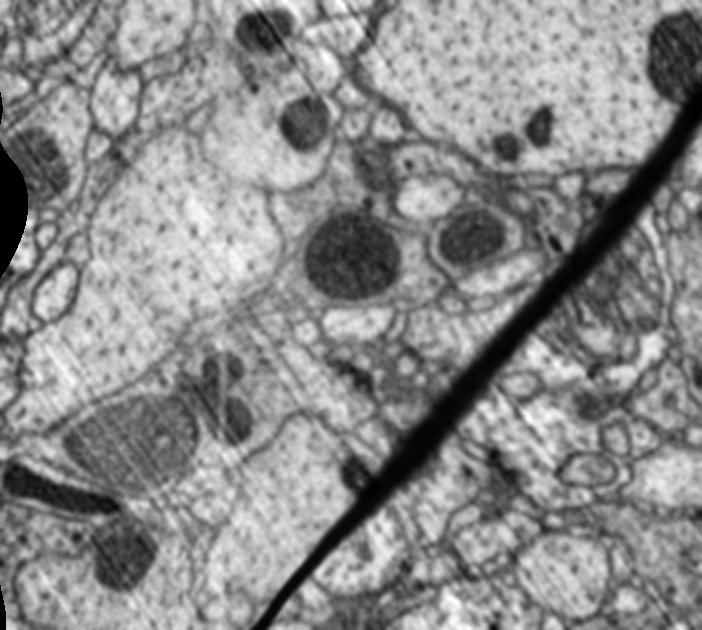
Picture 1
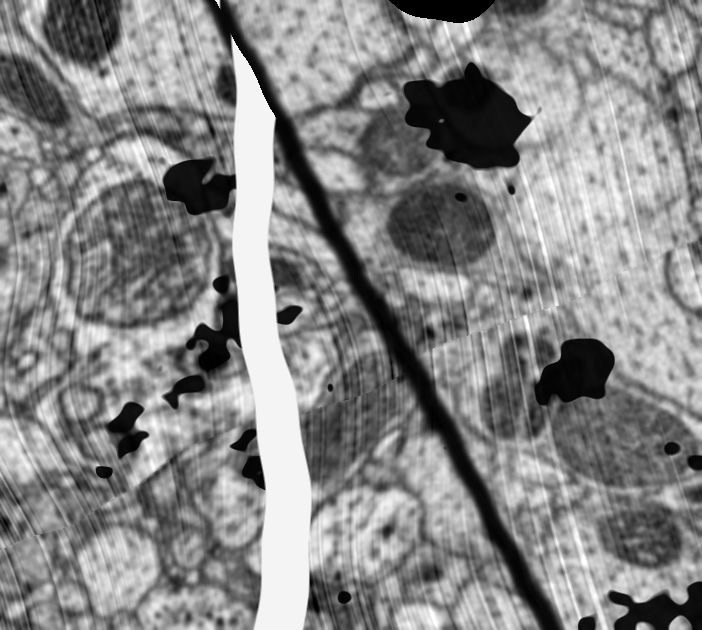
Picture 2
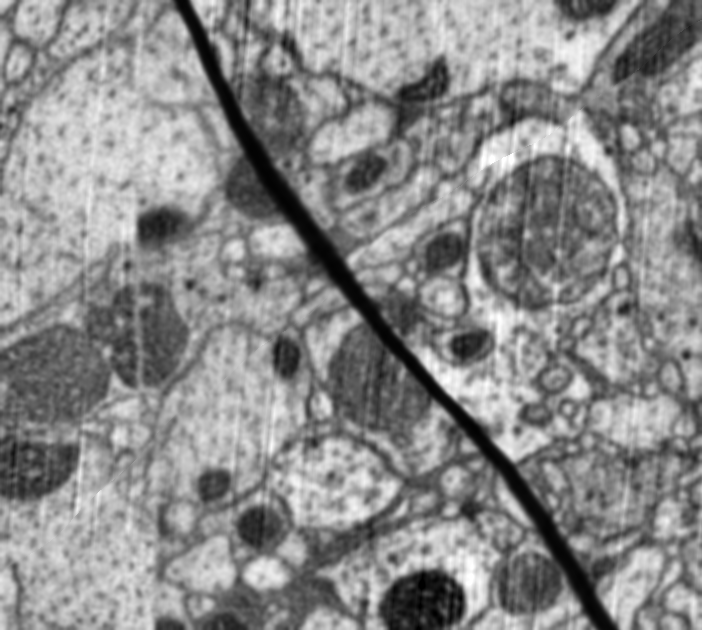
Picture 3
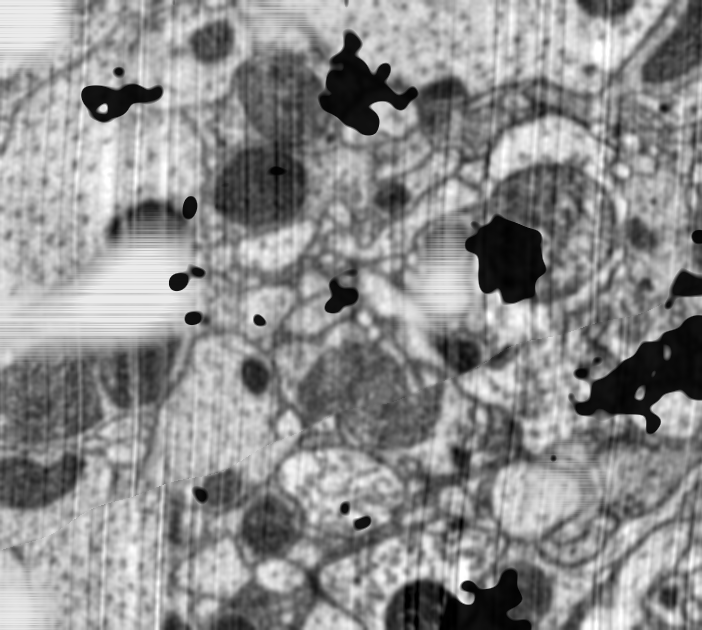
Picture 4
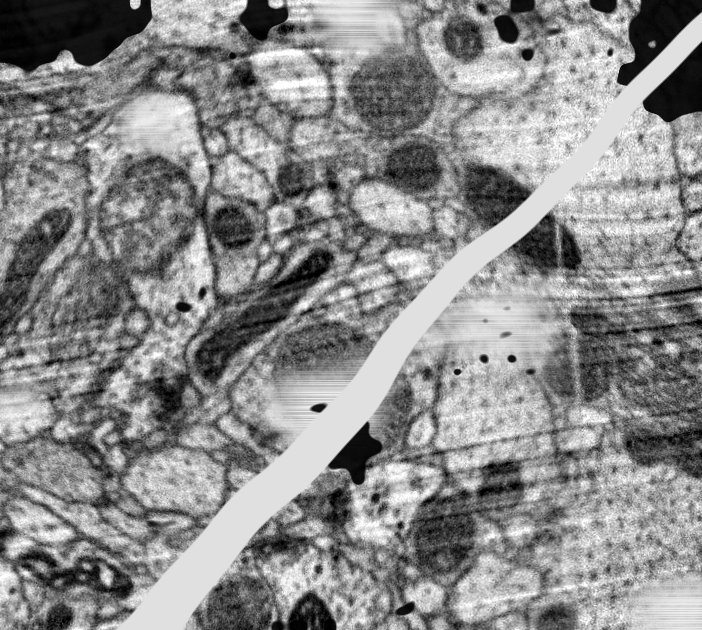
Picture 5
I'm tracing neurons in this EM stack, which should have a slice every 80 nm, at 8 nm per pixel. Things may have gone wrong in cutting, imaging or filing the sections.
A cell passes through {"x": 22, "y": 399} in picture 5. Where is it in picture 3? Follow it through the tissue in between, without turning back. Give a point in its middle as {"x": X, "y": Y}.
{"x": 646, "y": 424}

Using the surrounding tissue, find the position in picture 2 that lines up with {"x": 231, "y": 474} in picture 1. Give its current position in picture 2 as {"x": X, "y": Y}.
{"x": 504, "y": 462}

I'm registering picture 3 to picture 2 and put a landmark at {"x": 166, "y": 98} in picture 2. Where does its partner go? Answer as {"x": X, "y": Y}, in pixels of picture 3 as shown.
{"x": 499, "y": 79}

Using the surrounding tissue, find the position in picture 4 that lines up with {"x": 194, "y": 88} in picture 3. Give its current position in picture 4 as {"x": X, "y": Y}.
{"x": 175, "y": 99}

